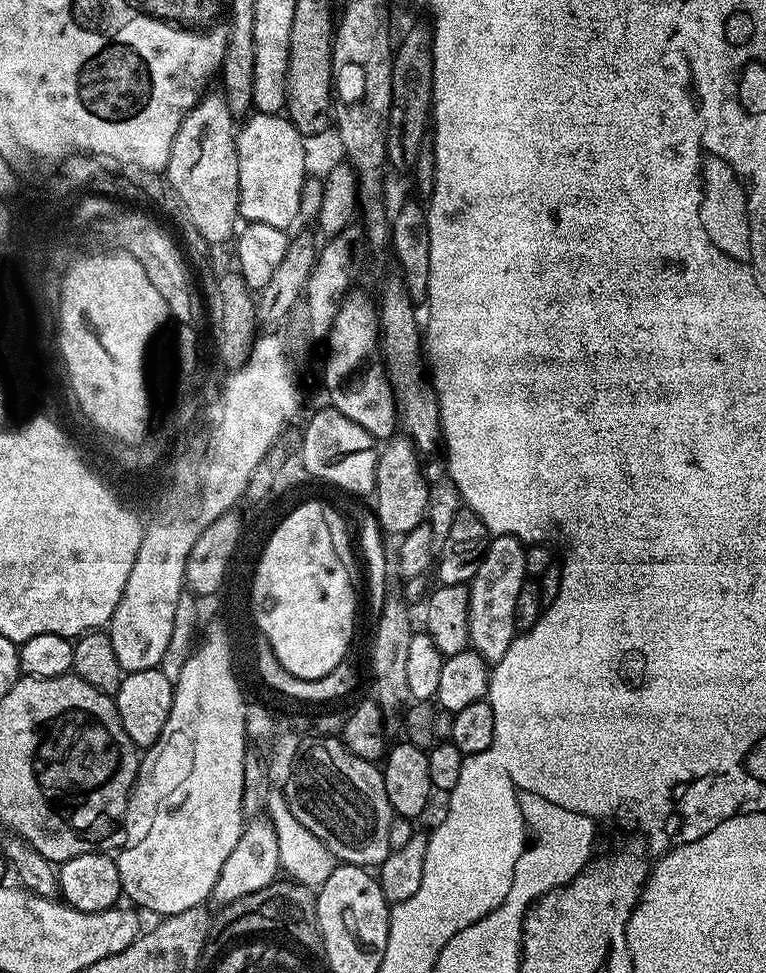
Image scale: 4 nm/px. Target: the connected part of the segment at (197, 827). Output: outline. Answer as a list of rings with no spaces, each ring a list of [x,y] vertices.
[[[212,632],[201,644],[199,641],[186,658],[185,665],[182,666],[181,674],[178,675],[178,680],[172,690],[170,718],[166,718],[166,726],[162,726],[162,734],[158,734],[156,741],[143,753],[140,769],[136,775],[136,783],[128,798],[128,813],[124,815],[123,823],[124,843],[114,856],[118,866],[120,891],[125,897],[129,896],[133,900],[131,903],[137,909],[145,908],[148,912],[157,912],[157,917],[160,918],[182,914],[191,908],[201,907],[205,903],[204,899],[207,901],[211,897],[214,882],[218,882],[218,874],[222,870],[222,862],[226,862],[226,858],[230,858],[230,850],[238,846],[238,838],[246,823],[242,808],[242,792],[244,759],[250,743],[248,740],[240,740],[240,692],[237,692],[236,684],[233,684],[232,673],[228,669],[230,657],[228,639],[229,637],[224,632]]]

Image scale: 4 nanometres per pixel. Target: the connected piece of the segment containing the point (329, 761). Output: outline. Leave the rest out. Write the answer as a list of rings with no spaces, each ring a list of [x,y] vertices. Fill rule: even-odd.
[[[316,742],[302,756],[289,765],[285,799],[298,822],[302,823],[319,841],[327,846],[337,861],[360,867],[376,868],[392,851],[389,842],[390,822],[394,813],[386,795],[383,769],[377,764],[364,764],[352,758],[336,742]]]

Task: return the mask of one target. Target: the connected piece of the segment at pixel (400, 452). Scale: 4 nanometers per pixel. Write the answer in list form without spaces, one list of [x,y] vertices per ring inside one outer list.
[[[397,434],[379,449],[376,457],[376,508],[374,515],[380,521],[380,527],[393,538],[399,538],[414,530],[414,526],[425,523],[428,514],[428,486],[424,472],[420,469],[421,457],[411,440],[403,434]]]

